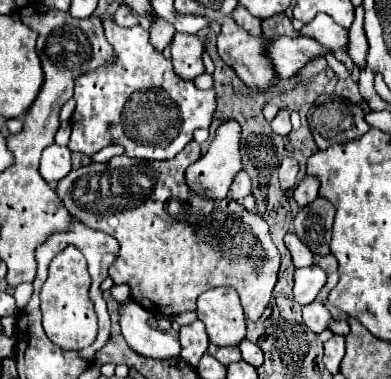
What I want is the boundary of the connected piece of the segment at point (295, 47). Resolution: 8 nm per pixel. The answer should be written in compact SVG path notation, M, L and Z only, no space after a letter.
M279 36L269 44L267 56L273 60L275 70L283 78L293 78L311 60L329 54L325 46L311 38L289 38Z

